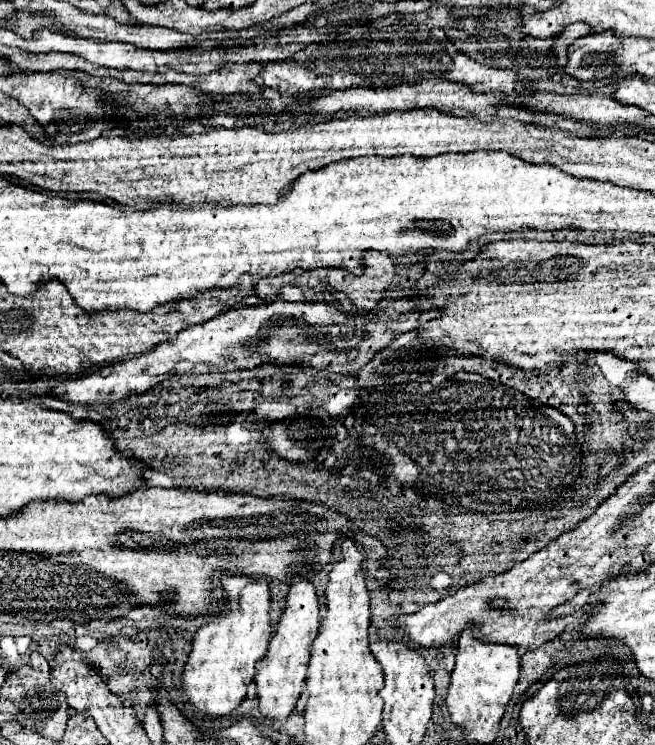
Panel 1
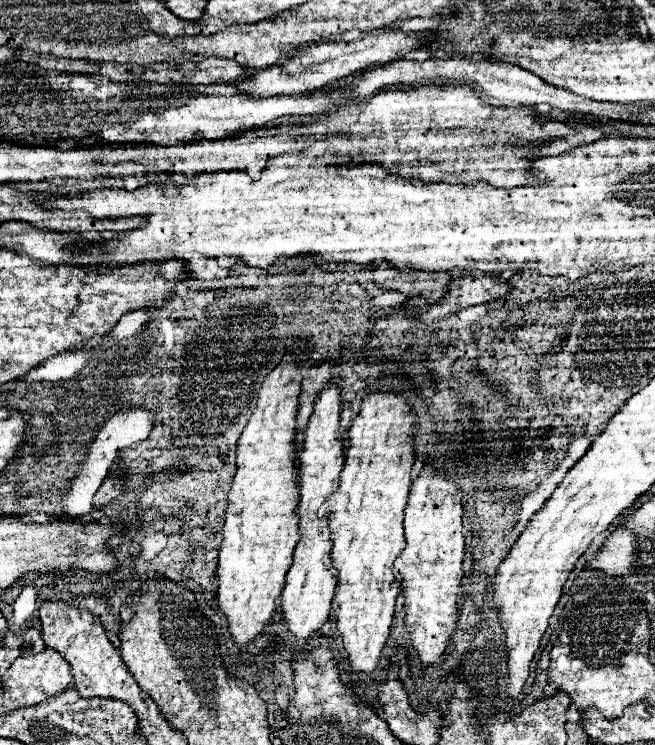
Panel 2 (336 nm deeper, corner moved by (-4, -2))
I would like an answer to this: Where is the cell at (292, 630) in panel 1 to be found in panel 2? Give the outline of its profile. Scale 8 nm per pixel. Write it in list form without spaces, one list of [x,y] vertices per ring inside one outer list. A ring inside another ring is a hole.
[[[328,386],[320,392],[320,398],[314,404],[310,424],[304,432],[304,450],[300,454],[300,542],[294,548],[294,564],[288,570],[286,586],[282,590],[282,612],[288,624],[288,634],[296,640],[310,640],[320,636],[320,628],[330,618],[334,588],[336,588],[336,570],[330,562],[330,528],[328,528],[328,498],[336,492],[340,484],[340,472],[344,464],[344,446],[338,440],[340,428],[340,392],[336,386]]]

